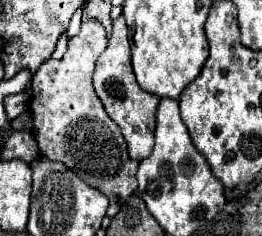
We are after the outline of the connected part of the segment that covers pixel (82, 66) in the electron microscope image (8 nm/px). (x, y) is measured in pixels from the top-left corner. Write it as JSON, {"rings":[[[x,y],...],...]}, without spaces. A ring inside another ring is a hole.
{"rings":[[[86,20],[86,22],[82,22],[82,26],[80,26],[80,32],[74,36],[74,38],[68,38],[68,50],[66,50],[66,54],[64,54],[64,58],[62,60],[46,60],[40,68],[38,68],[38,72],[34,74],[34,78],[32,78],[32,94],[30,94],[30,112],[32,112],[32,134],[34,134],[34,140],[36,140],[36,144],[38,144],[38,152],[40,152],[40,156],[46,156],[48,160],[56,160],[56,162],[62,162],[66,168],[70,168],[74,174],[78,174],[86,184],[90,184],[92,188],[96,188],[96,190],[100,190],[102,194],[106,194],[108,196],[108,200],[110,200],[110,206],[108,206],[108,218],[114,218],[116,214],[118,214],[118,210],[120,210],[120,206],[122,206],[122,202],[126,202],[126,198],[130,198],[130,194],[134,194],[136,192],[136,170],[138,170],[138,160],[132,160],[130,156],[128,156],[128,150],[126,150],[126,142],[124,142],[124,136],[122,136],[122,132],[120,132],[120,128],[116,126],[116,122],[114,120],[110,120],[110,116],[104,112],[104,106],[102,106],[102,102],[100,102],[100,98],[96,96],[96,92],[94,92],[94,88],[92,88],[92,74],[94,74],[94,66],[96,66],[96,60],[98,60],[98,56],[102,54],[106,50],[106,32],[104,32],[104,26],[102,26],[102,22],[100,20]]]}

